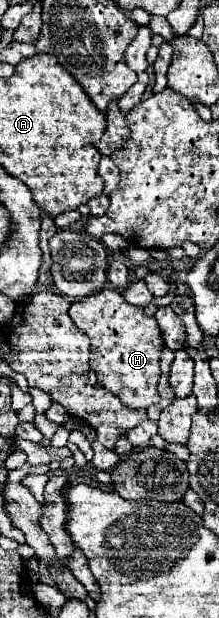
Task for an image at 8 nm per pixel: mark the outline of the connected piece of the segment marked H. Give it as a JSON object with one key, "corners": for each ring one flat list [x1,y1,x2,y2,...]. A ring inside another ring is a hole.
{"corners":[[102,289,88,295,88,299,72,303,70,317,76,327,90,337,90,369,94,369,104,389,112,391,124,405,134,409,160,403,156,385,160,379,158,359,164,349,164,339,154,317,146,315,142,307,126,303,118,289]]}

